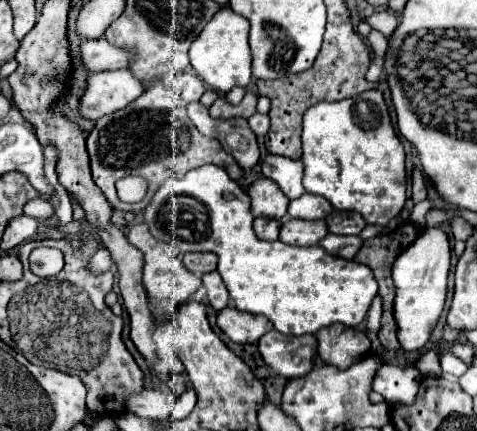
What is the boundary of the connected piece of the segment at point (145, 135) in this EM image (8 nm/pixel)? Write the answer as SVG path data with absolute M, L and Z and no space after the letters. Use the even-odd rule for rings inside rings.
M191 72L169 74L155 80L133 104L125 106L119 112L103 116L99 118L99 122L95 122L95 128L87 136L91 172L95 184L101 188L101 192L105 194L105 198L113 208L125 212L141 212L147 206L147 202L151 202L155 190L159 190L163 180L175 174L183 176L189 170L205 164L217 164L225 168L233 180L239 180L243 176L243 170L239 168L239 164L231 154L227 158L227 152L223 150L223 146L219 146L219 140L199 134L199 130L195 130L195 124L189 122L187 118L187 104L199 100L203 92L205 86L195 74ZM129 174L137 174L147 180L151 188L151 196L147 196L147 202L125 204L117 198L115 182Z

